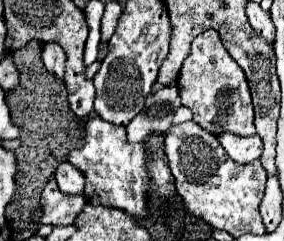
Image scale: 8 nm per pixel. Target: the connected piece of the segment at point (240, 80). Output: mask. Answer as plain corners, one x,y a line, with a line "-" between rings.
206,30
192,40
190,54
186,56
180,76
178,90
182,96
182,106
190,108
194,114
194,122
200,124
210,134
232,132
238,136
254,136
254,112
252,98
248,90
246,76
242,68
230,58
226,48
220,42
216,30

